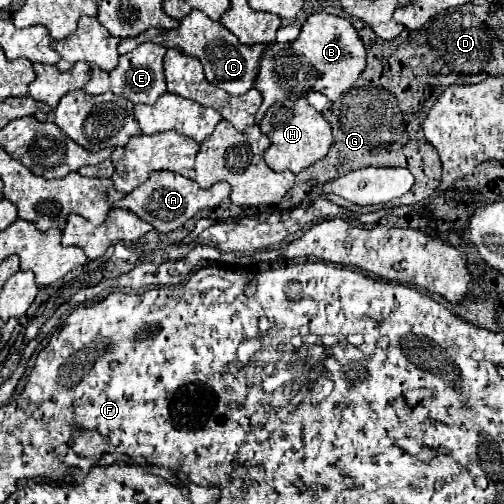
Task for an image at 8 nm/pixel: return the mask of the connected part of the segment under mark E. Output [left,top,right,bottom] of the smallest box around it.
[82,42,166,104]

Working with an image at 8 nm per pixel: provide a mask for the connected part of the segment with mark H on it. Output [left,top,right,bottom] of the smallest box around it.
[260,100,334,174]

